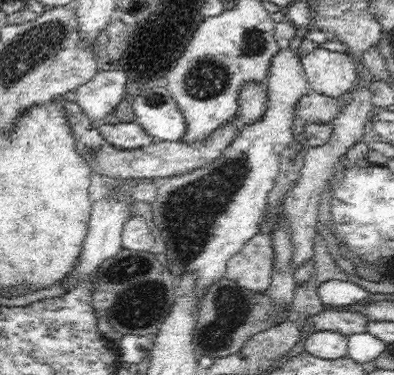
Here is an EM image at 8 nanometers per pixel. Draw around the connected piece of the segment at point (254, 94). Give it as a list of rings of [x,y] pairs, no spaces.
[[[251,82],[239,94],[238,118],[241,124],[256,123],[267,111],[269,97],[263,84]]]

